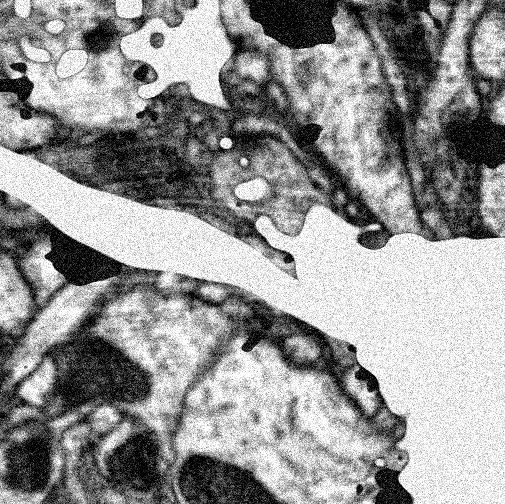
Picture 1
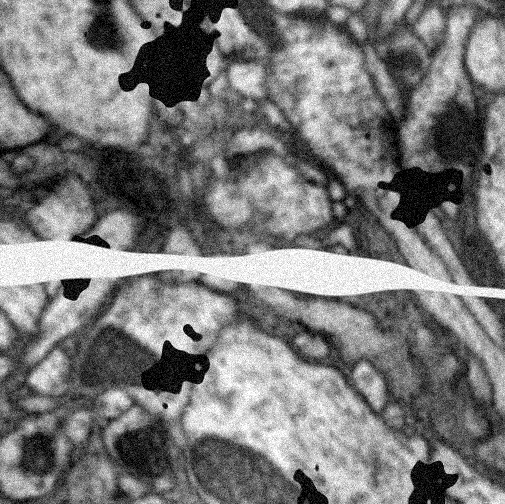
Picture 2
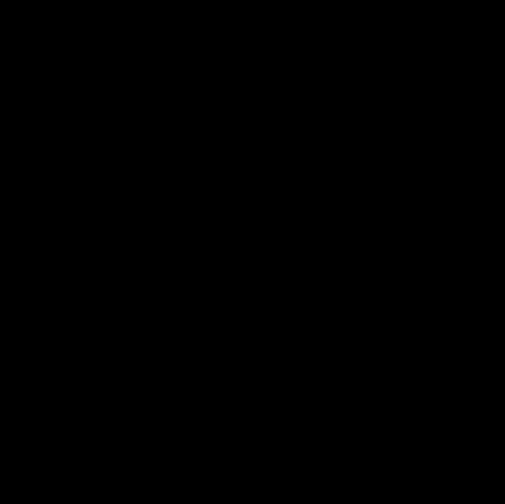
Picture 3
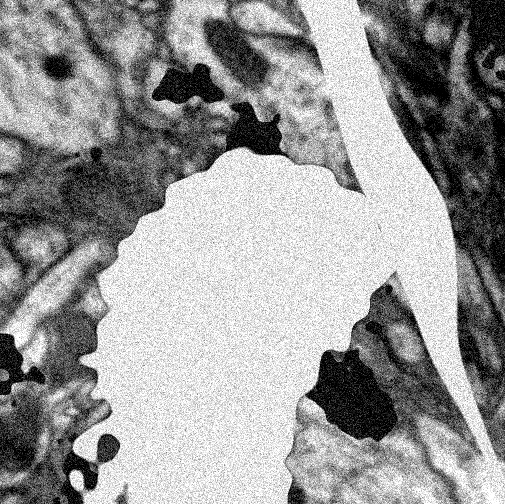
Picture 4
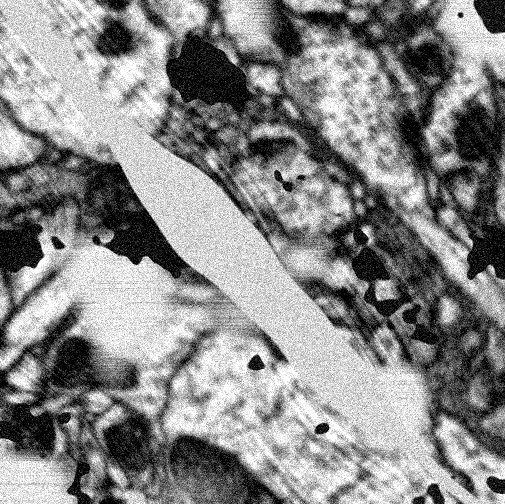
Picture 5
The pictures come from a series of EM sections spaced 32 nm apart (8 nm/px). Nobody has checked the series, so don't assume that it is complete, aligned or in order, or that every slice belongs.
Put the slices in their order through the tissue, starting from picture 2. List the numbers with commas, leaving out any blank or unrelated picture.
2, 5, 1, 4

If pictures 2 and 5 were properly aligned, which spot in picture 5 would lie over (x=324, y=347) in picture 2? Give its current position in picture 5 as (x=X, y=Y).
(x=345, y=306)

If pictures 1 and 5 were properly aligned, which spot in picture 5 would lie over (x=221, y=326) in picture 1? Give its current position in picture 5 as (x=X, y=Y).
(x=204, y=325)

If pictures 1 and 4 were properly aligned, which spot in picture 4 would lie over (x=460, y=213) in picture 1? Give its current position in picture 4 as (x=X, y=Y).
(x=486, y=220)

